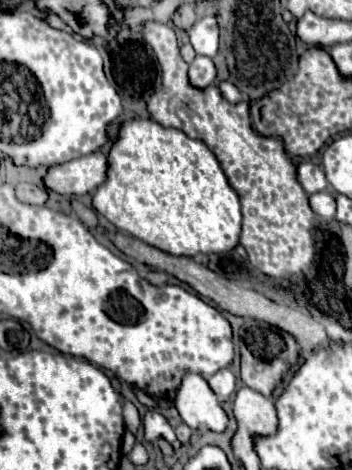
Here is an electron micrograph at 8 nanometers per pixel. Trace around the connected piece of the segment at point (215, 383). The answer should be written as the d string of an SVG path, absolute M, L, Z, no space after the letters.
M222 368L216 374L212 374L208 378L208 384L220 398L230 398L236 392L236 376L230 368Z

